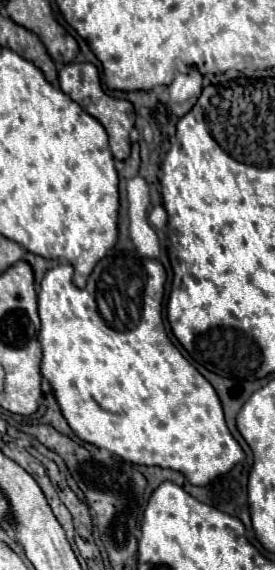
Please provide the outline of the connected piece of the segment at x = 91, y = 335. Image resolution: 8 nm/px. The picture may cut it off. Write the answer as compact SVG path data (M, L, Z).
M109 253L105 259L101 259L95 265L95 269L89 275L87 285L83 289L79 289L73 283L73 267L69 263L61 263L57 267L49 269L43 283L41 283L41 291L39 291L39 317L41 317L39 341L41 341L41 347L43 347L41 373L51 383L65 419L69 421L71 429L79 435L79 439L83 439L83 441L87 441L95 447L107 449L111 453L117 453L125 461L131 461L131 463L137 463L137 465L159 465L159 467L181 471L189 479L191 485L207 485L209 481L213 481L215 477L231 471L239 461L243 461L245 453L243 453L241 445L233 439L231 431L227 429L221 401L219 401L215 389L211 387L211 383L181 355L181 351L171 343L171 339L165 333L163 317L161 317L165 279L167 279L165 267L157 259L147 259L147 257L141 257L141 255L123 255L123 253Z

